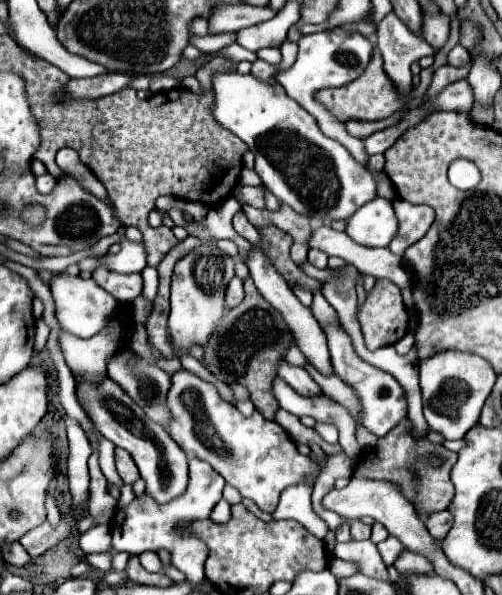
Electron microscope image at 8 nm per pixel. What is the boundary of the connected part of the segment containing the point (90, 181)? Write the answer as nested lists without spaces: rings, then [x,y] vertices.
[[[70,147],[60,149],[60,151],[56,153],[56,165],[58,165],[66,175],[72,175],[74,179],[78,179],[78,183],[80,183],[90,195],[94,195],[94,197],[98,197],[100,201],[108,203],[108,205],[112,207],[112,211],[114,211],[114,217],[118,219],[116,209],[114,209],[114,205],[110,203],[104,185],[102,185],[102,183],[92,175],[92,171],[80,161],[80,157],[76,155],[76,151],[72,151]]]

